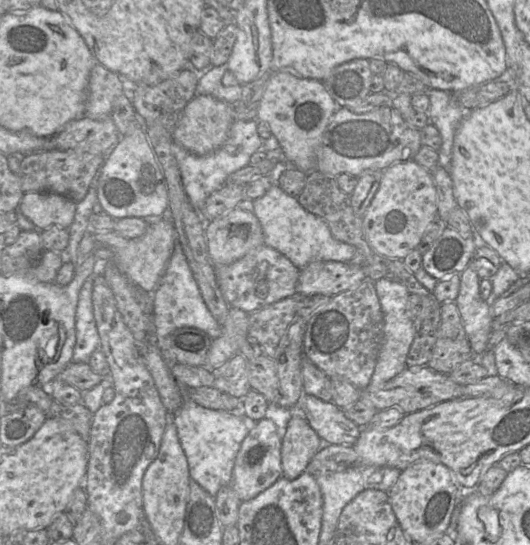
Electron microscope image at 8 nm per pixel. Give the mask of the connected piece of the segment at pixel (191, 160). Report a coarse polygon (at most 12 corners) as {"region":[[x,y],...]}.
{"region":[[235,120],[230,141],[197,156],[173,142],[182,185],[199,211],[262,150],[257,120]]}

